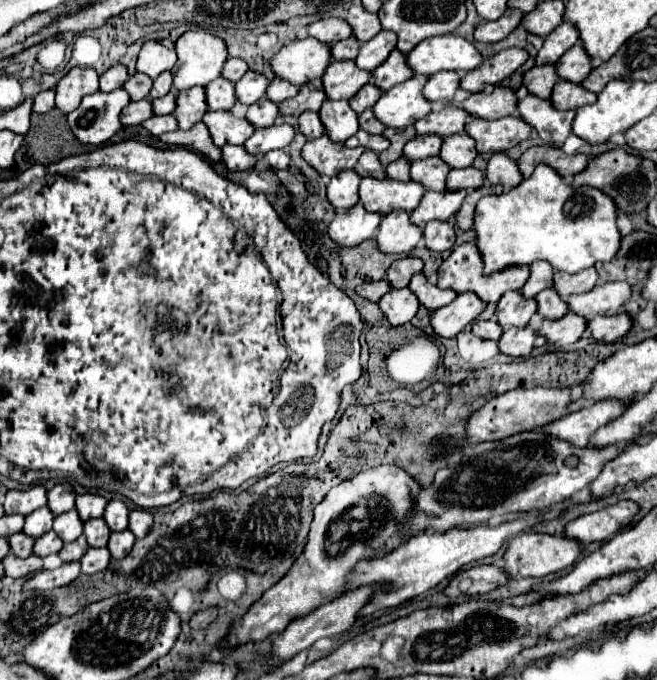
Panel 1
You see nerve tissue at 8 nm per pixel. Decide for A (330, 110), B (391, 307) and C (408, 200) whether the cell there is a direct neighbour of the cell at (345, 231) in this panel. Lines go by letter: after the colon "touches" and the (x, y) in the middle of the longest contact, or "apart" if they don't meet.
A: apart
B: apart
C: touches (370, 210)

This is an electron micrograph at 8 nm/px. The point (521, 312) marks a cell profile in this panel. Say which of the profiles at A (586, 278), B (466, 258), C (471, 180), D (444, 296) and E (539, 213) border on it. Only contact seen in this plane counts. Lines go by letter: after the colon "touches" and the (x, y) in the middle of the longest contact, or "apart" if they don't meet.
A: apart
B: touches (506, 292)
C: apart
D: apart
E: apart

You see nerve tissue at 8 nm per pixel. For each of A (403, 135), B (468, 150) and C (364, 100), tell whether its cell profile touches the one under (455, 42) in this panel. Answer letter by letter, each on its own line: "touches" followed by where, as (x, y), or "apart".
A: apart
B: apart
C: apart

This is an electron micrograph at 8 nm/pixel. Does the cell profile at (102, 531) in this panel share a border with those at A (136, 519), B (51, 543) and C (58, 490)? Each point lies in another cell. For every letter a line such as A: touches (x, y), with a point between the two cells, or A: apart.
A: apart
B: apart
C: apart

